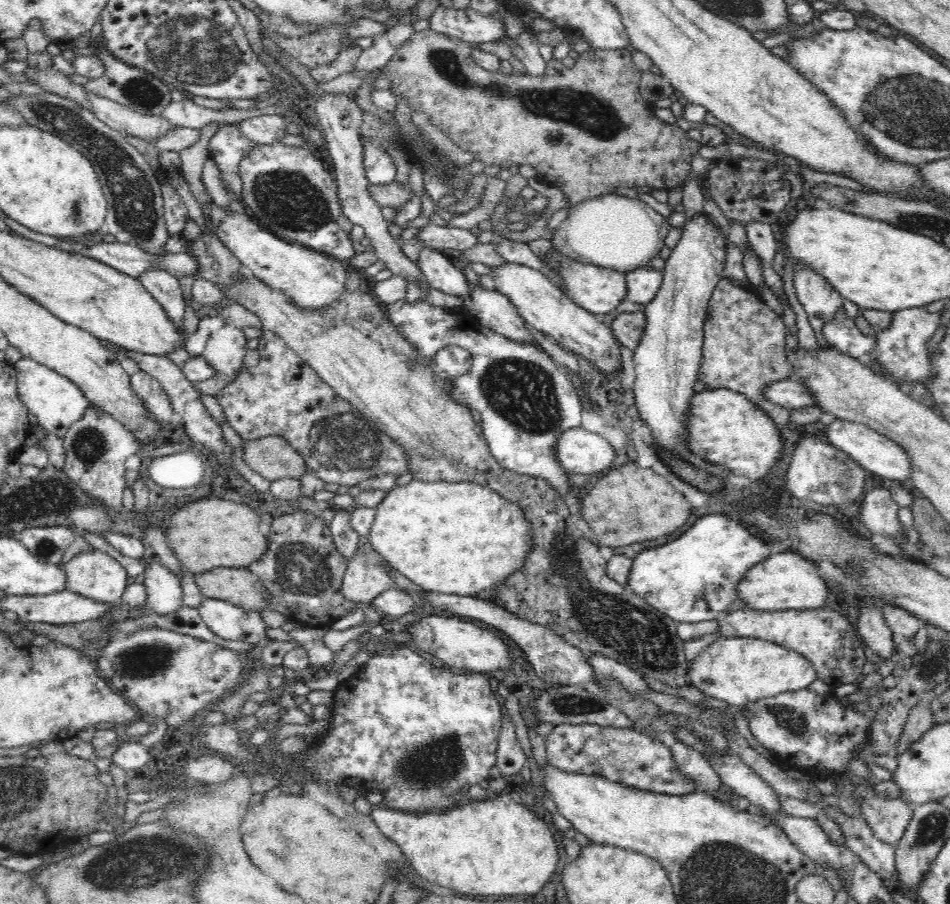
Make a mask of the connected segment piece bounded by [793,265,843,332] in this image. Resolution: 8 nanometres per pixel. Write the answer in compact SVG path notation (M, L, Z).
M794 265L793 286L816 332L832 322L843 308L842 295L815 270Z

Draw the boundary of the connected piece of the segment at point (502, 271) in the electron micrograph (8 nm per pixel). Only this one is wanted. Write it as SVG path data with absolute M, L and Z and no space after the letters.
M506 262L504 266L492 267L490 273L495 289L506 295L525 322L545 335L552 336L569 352L586 358L606 381L620 381L619 371L623 368L620 346L612 329L601 317L578 306L564 291L546 275L529 266Z

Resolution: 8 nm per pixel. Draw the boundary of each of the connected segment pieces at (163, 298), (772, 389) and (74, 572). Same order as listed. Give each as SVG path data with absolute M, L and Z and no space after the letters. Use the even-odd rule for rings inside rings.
M144 270L139 276L144 288L165 308L169 319L175 322L177 330L184 332L182 318L186 302L178 278L165 270Z
M786 379L772 382L764 390L764 399L774 405L780 405L788 409L816 406L814 397L804 387L802 379Z
M99 550L77 554L65 564L64 569L66 591L102 604L120 602L128 586L126 569L116 559Z

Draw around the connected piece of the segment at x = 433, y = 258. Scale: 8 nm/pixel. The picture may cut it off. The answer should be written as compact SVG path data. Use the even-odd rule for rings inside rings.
M421 247L415 263L429 282L429 286L461 296L465 301L469 299L471 289L468 280L448 256L434 251L433 248Z

